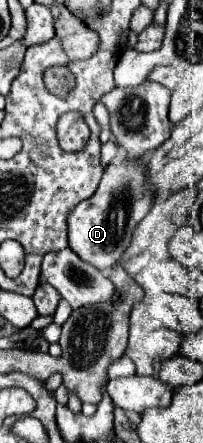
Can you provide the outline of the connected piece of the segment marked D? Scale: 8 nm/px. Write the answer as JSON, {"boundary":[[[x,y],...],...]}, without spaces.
{"boundary":[[[124,160],[120,164],[110,164],[96,194],[80,202],[72,210],[72,216],[68,216],[70,248],[76,256],[98,270],[112,268],[120,260],[122,252],[130,244],[132,230],[152,206],[152,200],[144,200],[144,196],[140,196],[140,184],[144,184],[144,176],[140,176],[140,172],[144,172],[144,166],[140,162]]]}

